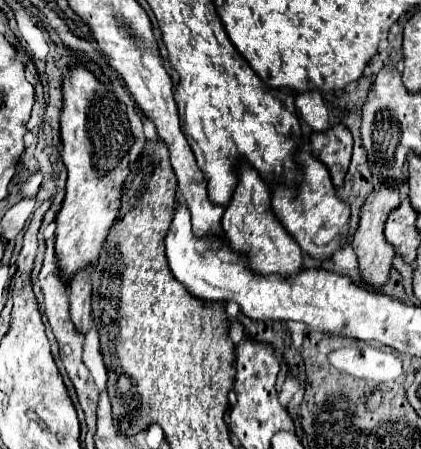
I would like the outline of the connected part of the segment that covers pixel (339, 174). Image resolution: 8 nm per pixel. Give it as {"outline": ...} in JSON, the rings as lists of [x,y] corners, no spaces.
{"outline":[[[339,123],[323,133],[313,133],[311,147],[313,147],[313,155],[327,165],[333,185],[339,189],[343,185],[351,161],[351,149],[353,149],[351,131]]]}

